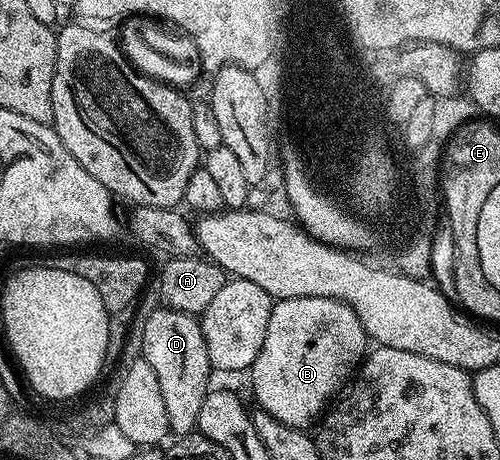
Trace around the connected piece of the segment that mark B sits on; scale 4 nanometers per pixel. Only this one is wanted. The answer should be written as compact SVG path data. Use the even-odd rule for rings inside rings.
M324 296L281 298L272 306L266 339L263 340L258 358L248 371L252 391L258 401L257 406L266 410L272 418L286 423L287 426L307 428L308 424L313 420L314 423L323 414L335 398L334 393L341 384L342 387L349 380L367 351L368 340L365 329L357 313L344 301L336 301L332 297Z

